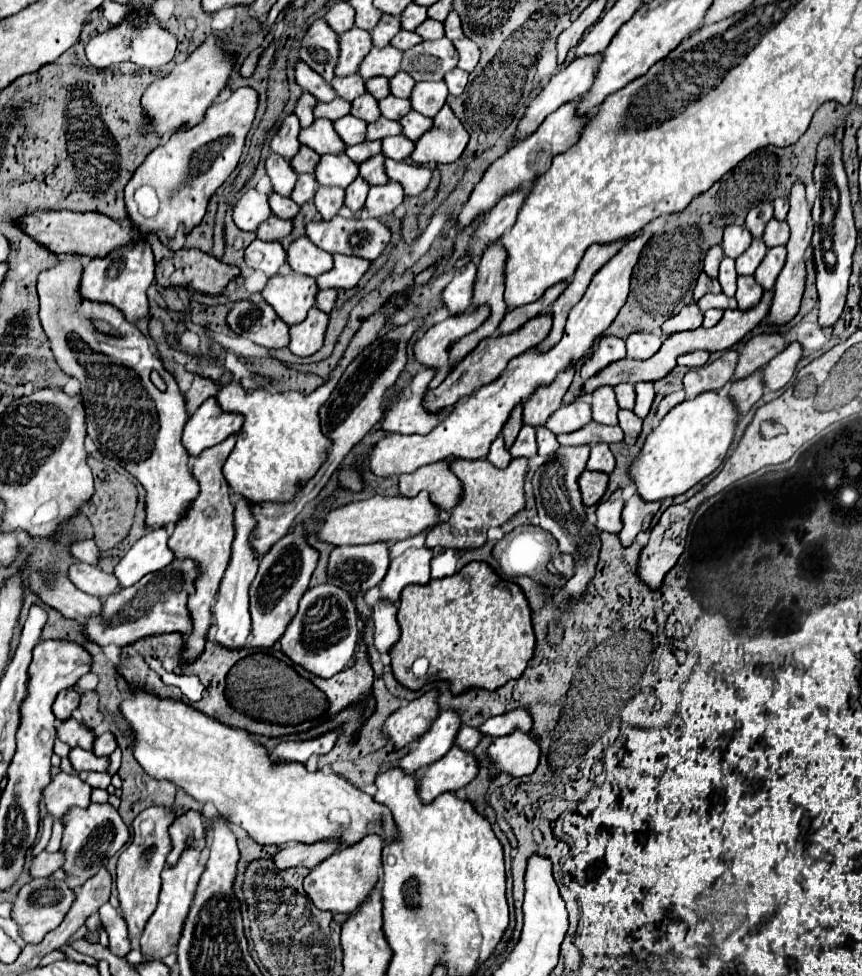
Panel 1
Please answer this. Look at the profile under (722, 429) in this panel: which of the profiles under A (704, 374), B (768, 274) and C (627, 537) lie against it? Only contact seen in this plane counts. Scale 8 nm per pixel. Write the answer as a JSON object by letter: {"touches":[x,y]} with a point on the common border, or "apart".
{"A":{"touches":[704,392]},"B":"apart","C":{"touches":[645,501]}}

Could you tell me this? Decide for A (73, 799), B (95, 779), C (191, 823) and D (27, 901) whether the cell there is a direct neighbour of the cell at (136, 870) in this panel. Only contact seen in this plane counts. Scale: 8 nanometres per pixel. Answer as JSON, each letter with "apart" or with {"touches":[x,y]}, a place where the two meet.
{"A":"apart","B":"apart","C":{"touches":[170,839]},"D":"apart"}

